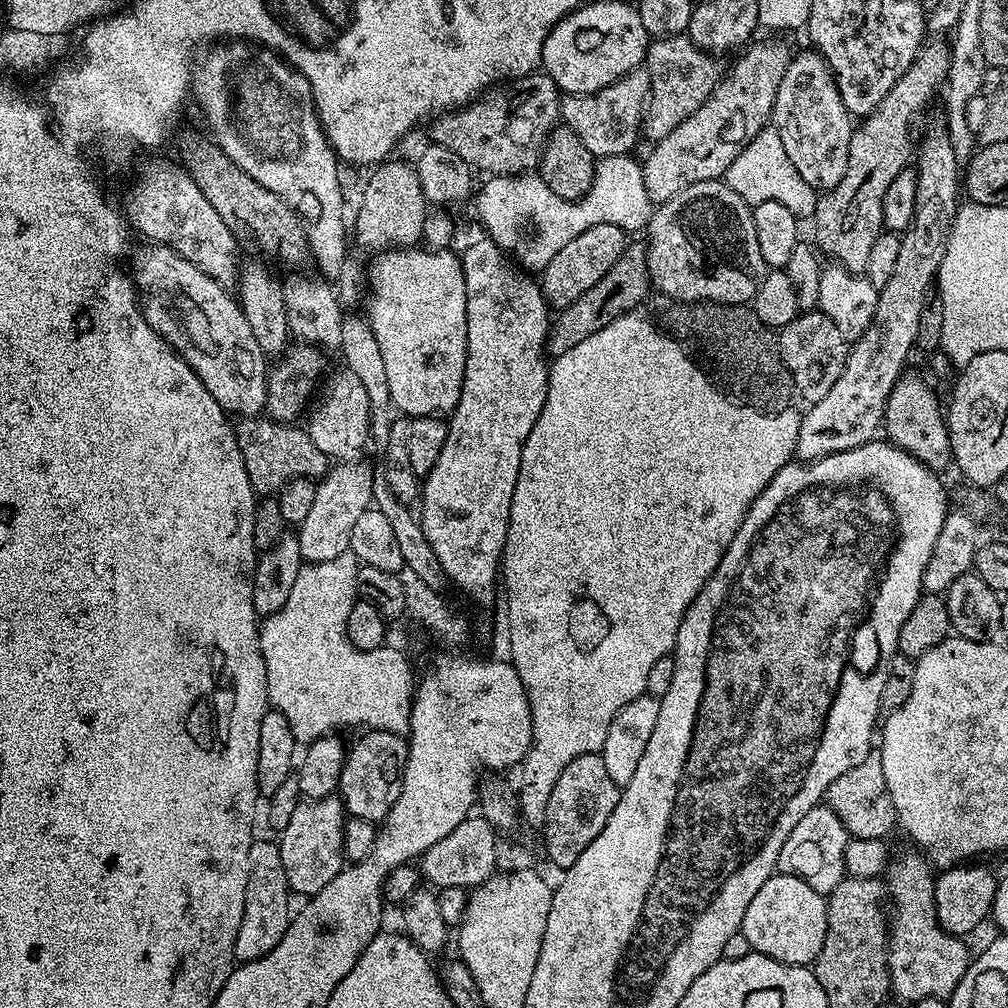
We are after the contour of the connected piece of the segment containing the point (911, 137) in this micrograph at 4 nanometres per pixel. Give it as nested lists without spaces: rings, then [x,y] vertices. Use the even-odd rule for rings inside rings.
[[[940,38],[934,40],[933,44],[928,42],[921,47],[920,53],[904,71],[902,78],[898,78],[890,94],[886,94],[878,107],[853,127],[846,174],[842,174],[842,182],[838,182],[838,186],[823,193],[815,201],[810,217],[811,223],[816,223],[815,247],[825,257],[833,256],[836,262],[853,274],[863,273],[867,269],[870,249],[884,228],[882,208],[876,204],[867,204],[860,191],[864,184],[888,185],[894,182],[896,175],[909,167],[908,159],[913,159],[914,149],[925,131],[924,119],[928,116],[928,103],[935,98],[936,91],[939,93],[945,87],[950,66],[950,48]]]

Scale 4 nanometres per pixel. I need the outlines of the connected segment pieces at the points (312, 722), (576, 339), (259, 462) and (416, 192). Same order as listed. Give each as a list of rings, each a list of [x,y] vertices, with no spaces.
[[[351,551],[338,554],[338,558],[330,558],[326,562],[318,562],[317,564],[308,564],[301,567],[298,578],[294,582],[294,590],[290,590],[290,596],[286,598],[286,604],[274,615],[263,617],[262,623],[259,625],[258,650],[264,659],[266,700],[271,707],[272,704],[276,707],[273,709],[282,718],[286,718],[286,722],[290,722],[290,730],[298,742],[317,740],[320,736],[340,730],[336,728],[360,728],[359,730],[407,733],[410,714],[412,713],[412,697],[414,695],[414,672],[412,676],[412,668],[408,665],[407,655],[404,652],[388,649],[385,646],[376,649],[359,649],[358,646],[352,644],[351,638],[348,636],[348,619],[350,618],[352,605],[358,599],[356,591],[357,567],[358,561]]]
[[[629,243],[621,256],[612,264],[610,270],[586,290],[582,296],[578,296],[574,302],[561,309],[553,319],[549,327],[547,351],[553,357],[562,355],[568,349],[597,333],[602,326],[606,326],[617,317],[633,311],[634,306],[643,302],[650,293],[650,281],[648,279],[648,254],[643,243]]]
[[[244,416],[235,421],[234,443],[240,451],[240,463],[248,475],[248,487],[261,497],[279,493],[291,480],[319,481],[330,467],[329,456],[318,450],[303,427],[296,426],[292,422],[256,416]]]
[[[397,158],[377,163],[360,196],[360,209],[356,212],[356,244],[360,248],[387,250],[412,246],[423,234],[426,201],[420,179],[411,163],[403,164]]]

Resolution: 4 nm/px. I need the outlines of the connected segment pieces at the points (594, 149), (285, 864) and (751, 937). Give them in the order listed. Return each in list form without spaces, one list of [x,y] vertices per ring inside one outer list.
[[[641,66],[597,92],[581,96],[561,95],[559,119],[563,127],[574,130],[582,146],[590,150],[593,158],[623,156],[633,151],[631,148],[635,146],[636,139],[641,139],[642,117],[649,90],[650,74],[647,67]]]
[[[333,794],[317,800],[301,799],[294,806],[294,814],[290,814],[290,822],[279,833],[278,843],[282,854],[282,870],[286,870],[286,882],[293,893],[296,892],[303,898],[311,898],[318,894],[322,886],[326,886],[345,867],[346,857],[344,853],[344,826],[346,813],[344,804],[339,795]]]
[[[773,874],[760,890],[754,894],[746,907],[739,931],[744,936],[747,946],[753,952],[761,952],[763,956],[774,958],[783,964],[811,965],[818,958],[818,950],[822,950],[822,942],[826,942],[826,926],[828,925],[828,901],[818,894],[802,878]]]

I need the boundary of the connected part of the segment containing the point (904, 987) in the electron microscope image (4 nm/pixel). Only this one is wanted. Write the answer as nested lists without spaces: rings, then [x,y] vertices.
[[[914,854],[904,857],[896,866],[894,864],[888,877],[889,895],[897,907],[892,913],[893,928],[888,941],[888,979],[891,991],[909,1002],[931,996],[951,996],[970,963],[966,942],[945,932],[937,922],[933,867],[923,855]]]

